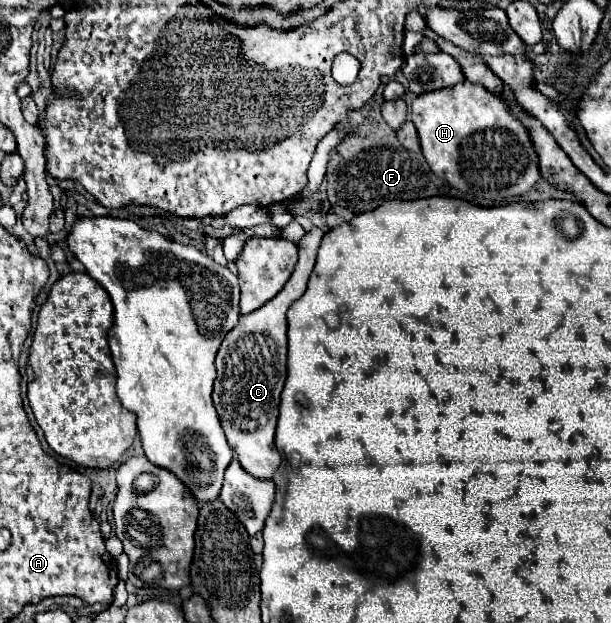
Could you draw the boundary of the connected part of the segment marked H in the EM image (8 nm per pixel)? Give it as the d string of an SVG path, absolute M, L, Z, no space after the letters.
M463 81L455 87L445 87L443 91L429 91L419 95L411 103L409 119L417 127L421 149L431 171L461 193L469 193L477 199L487 201L511 201L513 197L531 191L541 179L539 155L535 151L527 127L517 115L511 113L511 107L503 103L503 99L497 99L497 95L489 93L479 83Z

